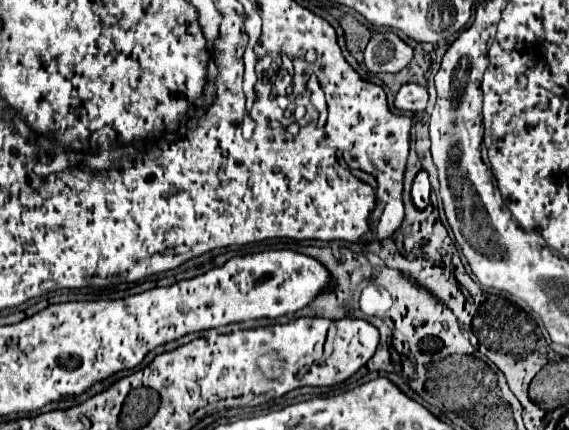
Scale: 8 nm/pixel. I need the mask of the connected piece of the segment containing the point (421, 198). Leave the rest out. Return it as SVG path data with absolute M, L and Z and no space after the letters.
M424 170L418 172L418 176L414 178L412 202L418 210L424 210L430 204L430 180L428 180L428 174Z

